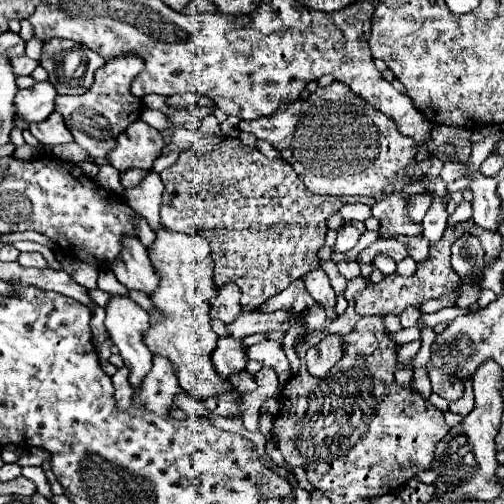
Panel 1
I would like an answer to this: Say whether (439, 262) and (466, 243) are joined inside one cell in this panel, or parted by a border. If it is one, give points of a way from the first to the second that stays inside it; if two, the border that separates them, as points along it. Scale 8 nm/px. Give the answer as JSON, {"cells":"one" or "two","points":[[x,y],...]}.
{"cells":"two","points":[[456,291],[460,282],[460,276],[451,266],[451,246],[462,233],[472,233],[480,238],[485,251],[485,264],[487,264]]}

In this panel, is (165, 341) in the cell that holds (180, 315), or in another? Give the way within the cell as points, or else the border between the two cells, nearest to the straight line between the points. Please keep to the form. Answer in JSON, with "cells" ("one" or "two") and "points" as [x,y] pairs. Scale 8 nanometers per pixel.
{"cells":"one","points":[[172,328]]}

